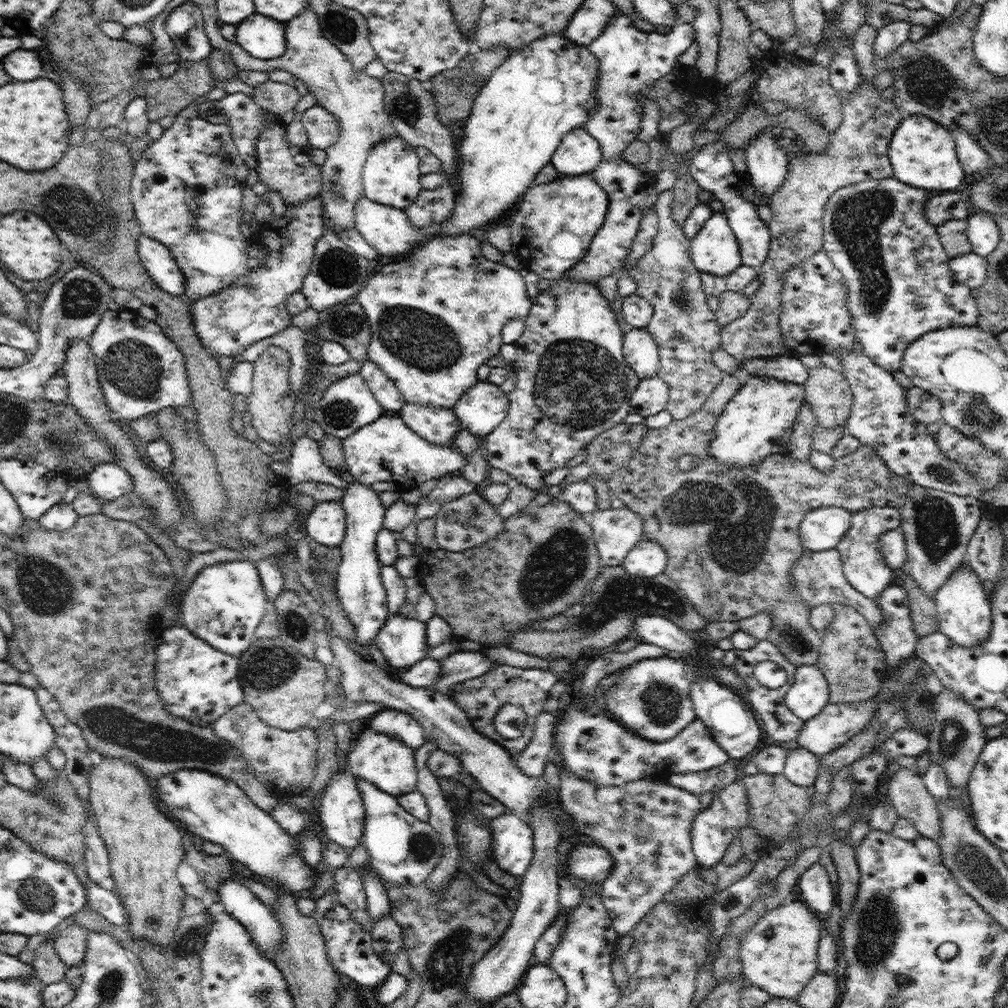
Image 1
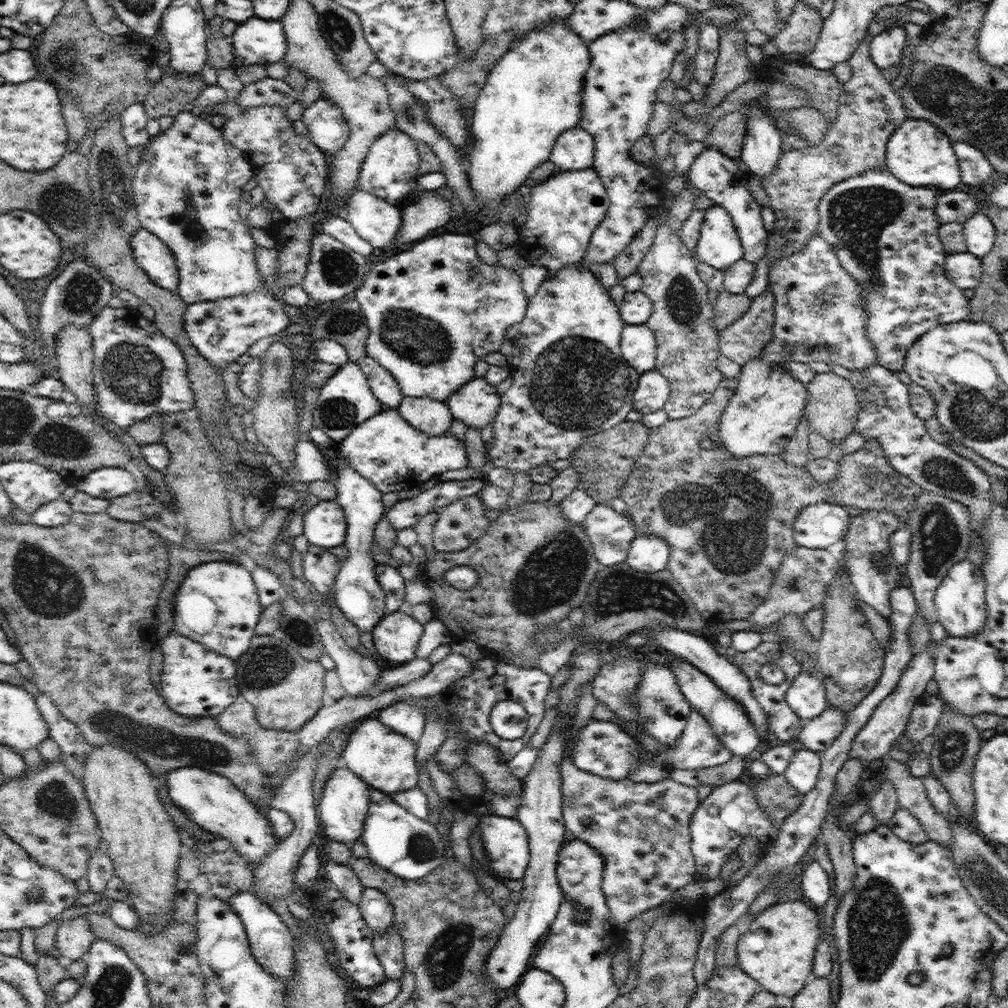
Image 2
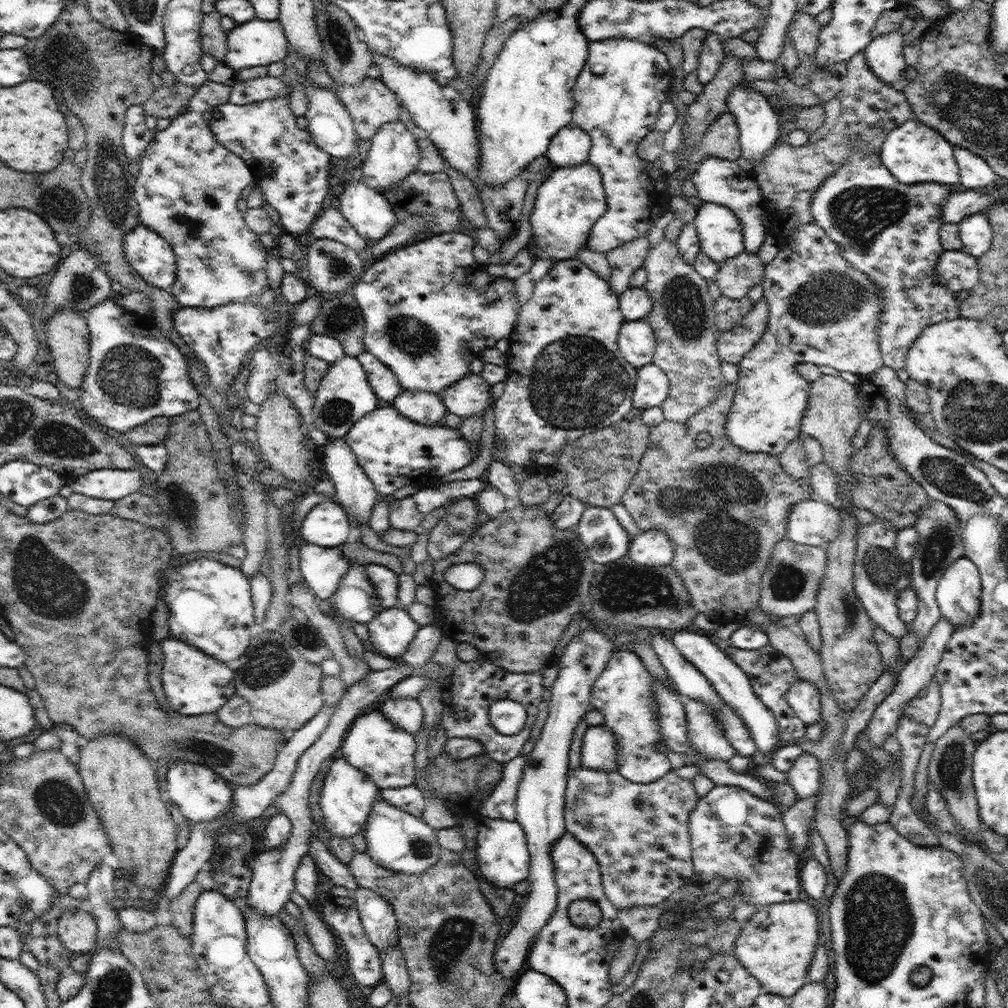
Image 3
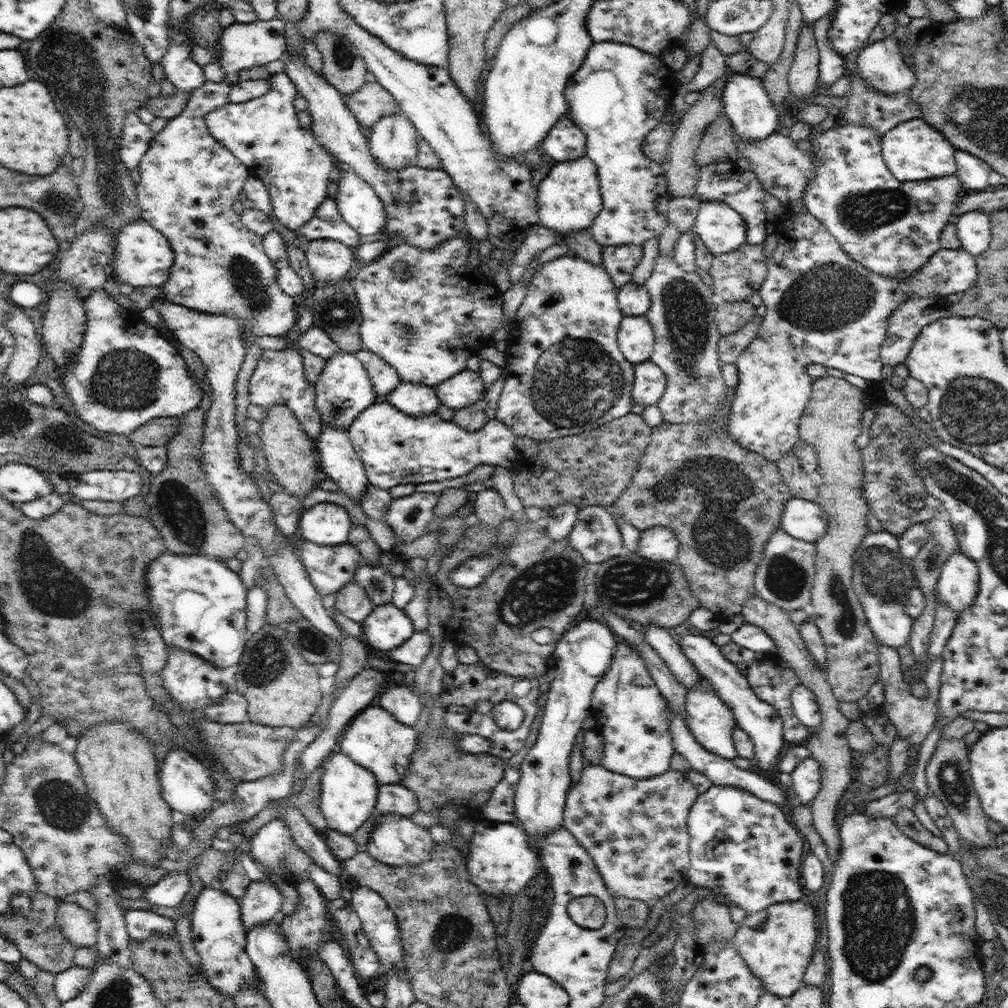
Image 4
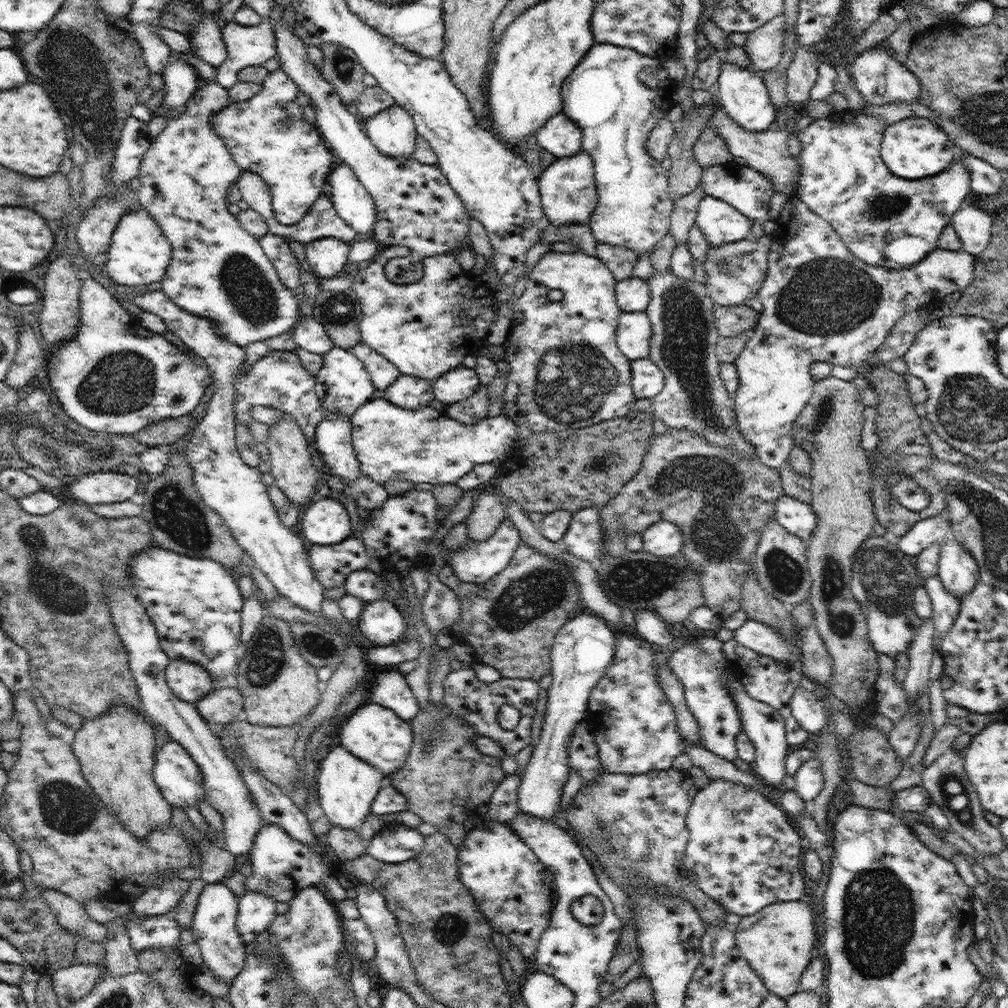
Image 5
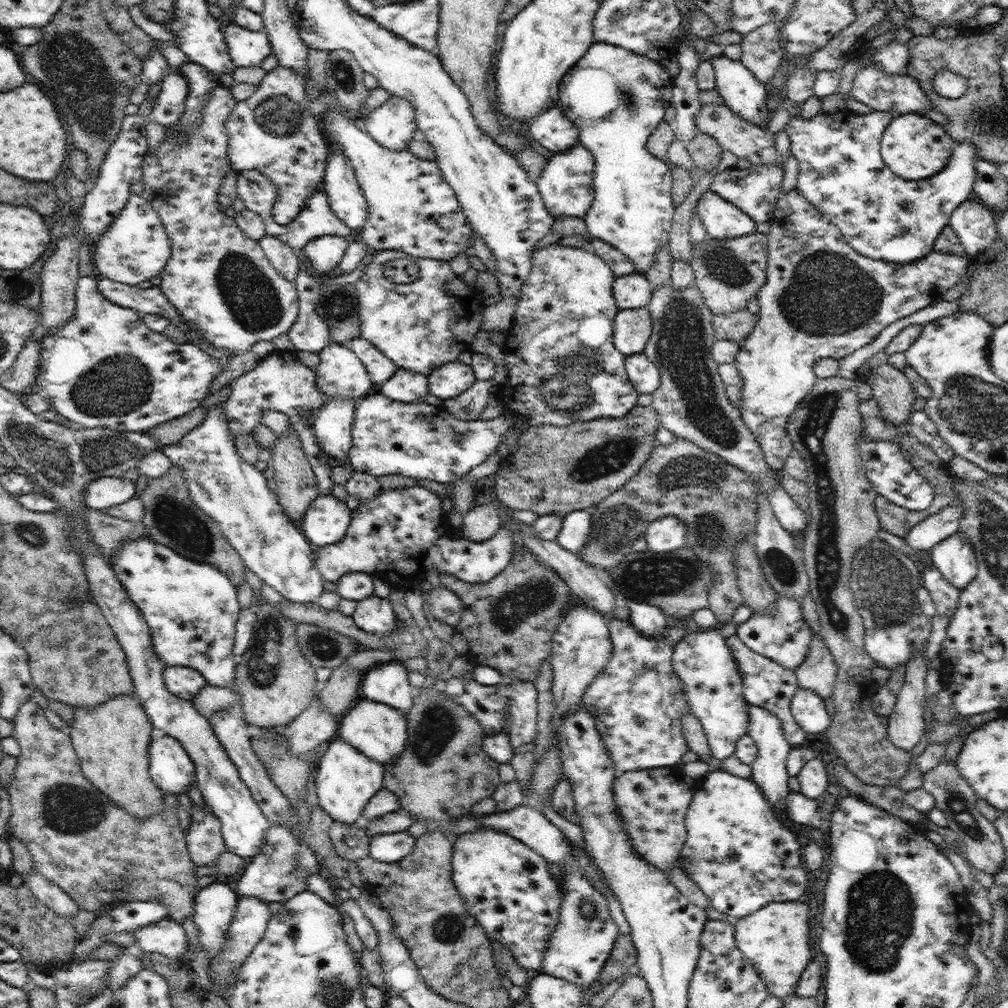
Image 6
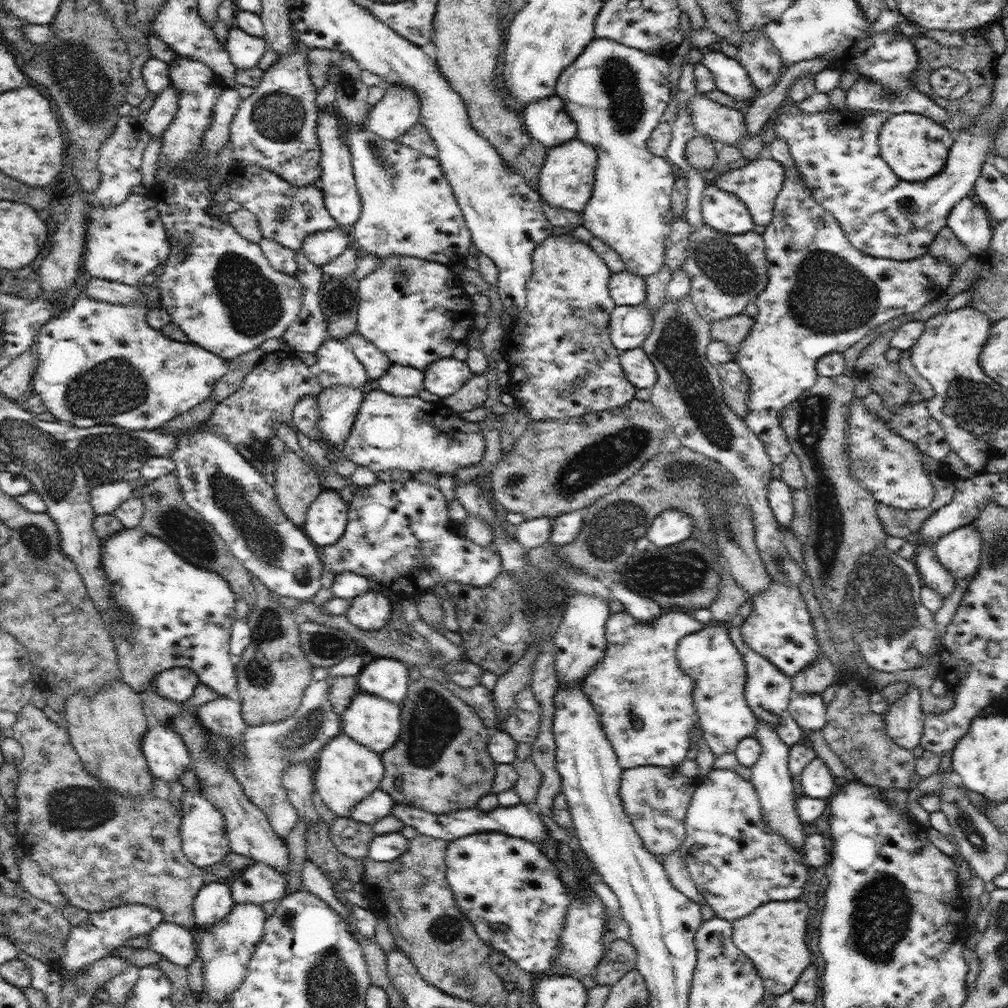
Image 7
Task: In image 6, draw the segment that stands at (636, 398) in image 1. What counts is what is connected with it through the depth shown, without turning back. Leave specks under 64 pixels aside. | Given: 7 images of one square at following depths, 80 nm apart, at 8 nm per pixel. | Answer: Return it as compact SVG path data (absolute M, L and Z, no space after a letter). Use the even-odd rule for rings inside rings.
M643 353L625 356L624 364L628 379L638 395L652 395L660 387L660 370Z

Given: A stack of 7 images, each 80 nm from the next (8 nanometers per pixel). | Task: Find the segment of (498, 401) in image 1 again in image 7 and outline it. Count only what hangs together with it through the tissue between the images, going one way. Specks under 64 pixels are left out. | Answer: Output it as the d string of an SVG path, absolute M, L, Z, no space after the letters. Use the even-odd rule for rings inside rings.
M444 358L434 361L424 370L424 388L444 398L454 395L473 377L473 371L464 361Z

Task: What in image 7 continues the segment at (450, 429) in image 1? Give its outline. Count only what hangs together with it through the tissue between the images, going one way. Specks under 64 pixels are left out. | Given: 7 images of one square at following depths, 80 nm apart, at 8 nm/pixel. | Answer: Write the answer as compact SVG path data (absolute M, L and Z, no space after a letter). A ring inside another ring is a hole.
M390 362L390 369L378 379L378 388L396 397L418 397L424 388L424 371Z

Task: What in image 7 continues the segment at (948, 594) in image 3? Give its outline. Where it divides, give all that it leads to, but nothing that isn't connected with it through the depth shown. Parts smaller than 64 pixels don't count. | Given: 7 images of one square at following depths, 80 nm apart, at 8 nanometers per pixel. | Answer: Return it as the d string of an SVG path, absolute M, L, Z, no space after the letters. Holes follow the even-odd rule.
M961 526L935 543L935 555L954 578L973 578L979 569L982 539L976 527Z

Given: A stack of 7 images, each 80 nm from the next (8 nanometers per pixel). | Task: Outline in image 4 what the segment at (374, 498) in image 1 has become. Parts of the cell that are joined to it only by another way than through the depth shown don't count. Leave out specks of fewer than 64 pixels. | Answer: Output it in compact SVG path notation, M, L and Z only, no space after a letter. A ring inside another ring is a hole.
M323 426L319 438L314 441L314 448L323 472L339 484L339 491L360 504L369 480L347 430L339 426ZM356 581L345 584L335 594L335 608L354 622L361 623L375 609L365 588L361 587Z

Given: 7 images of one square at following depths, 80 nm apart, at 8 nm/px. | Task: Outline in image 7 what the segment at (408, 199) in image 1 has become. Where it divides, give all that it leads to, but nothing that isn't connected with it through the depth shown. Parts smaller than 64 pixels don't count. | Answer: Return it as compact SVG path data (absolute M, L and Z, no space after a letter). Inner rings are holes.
M385 84L385 95L371 106L366 130L384 140L397 142L420 118L417 92L404 84Z

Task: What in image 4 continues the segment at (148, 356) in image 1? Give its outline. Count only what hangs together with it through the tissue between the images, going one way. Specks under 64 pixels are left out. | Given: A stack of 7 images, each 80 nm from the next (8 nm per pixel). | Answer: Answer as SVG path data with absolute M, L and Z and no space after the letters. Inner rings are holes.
M97 288L84 300L86 329L82 345L68 371L60 371L59 381L71 399L77 415L104 432L129 435L158 417L181 417L200 404L204 392L189 372L180 352L155 328L147 326L139 313L116 303L103 288Z

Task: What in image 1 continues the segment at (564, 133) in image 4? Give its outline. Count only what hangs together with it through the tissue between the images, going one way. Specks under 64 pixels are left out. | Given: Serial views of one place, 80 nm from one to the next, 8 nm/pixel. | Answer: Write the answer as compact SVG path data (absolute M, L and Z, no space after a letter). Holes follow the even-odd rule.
M584 127L567 132L551 158L563 176L592 173L602 161L599 142Z

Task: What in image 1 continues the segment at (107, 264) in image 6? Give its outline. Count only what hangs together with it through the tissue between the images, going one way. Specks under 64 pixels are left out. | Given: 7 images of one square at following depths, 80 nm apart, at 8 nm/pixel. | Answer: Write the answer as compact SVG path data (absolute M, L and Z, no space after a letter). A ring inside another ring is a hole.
M141 234L137 251L150 278L162 290L169 292L172 296L184 297L185 276L165 244Z

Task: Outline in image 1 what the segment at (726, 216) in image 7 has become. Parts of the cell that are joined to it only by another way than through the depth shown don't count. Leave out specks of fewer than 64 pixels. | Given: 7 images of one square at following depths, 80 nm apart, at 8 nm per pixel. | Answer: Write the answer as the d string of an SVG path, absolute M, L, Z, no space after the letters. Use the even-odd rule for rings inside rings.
M714 211L691 240L690 254L699 271L728 276L742 265L738 241L722 211Z

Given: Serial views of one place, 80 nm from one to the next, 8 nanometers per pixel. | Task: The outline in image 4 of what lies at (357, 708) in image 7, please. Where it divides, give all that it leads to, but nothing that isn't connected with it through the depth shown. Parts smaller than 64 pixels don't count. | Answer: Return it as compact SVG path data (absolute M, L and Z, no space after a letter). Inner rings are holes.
M374 703L358 713L346 730L338 749L356 764L367 768L382 784L398 784L405 779L411 756L417 749L418 731L398 722L387 710Z

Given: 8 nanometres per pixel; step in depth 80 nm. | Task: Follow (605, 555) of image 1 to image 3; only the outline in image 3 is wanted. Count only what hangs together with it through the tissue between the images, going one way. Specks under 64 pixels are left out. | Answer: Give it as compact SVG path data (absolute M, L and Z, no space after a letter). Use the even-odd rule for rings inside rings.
M588 506L575 530L595 563L608 564L629 554L630 537L610 508Z

